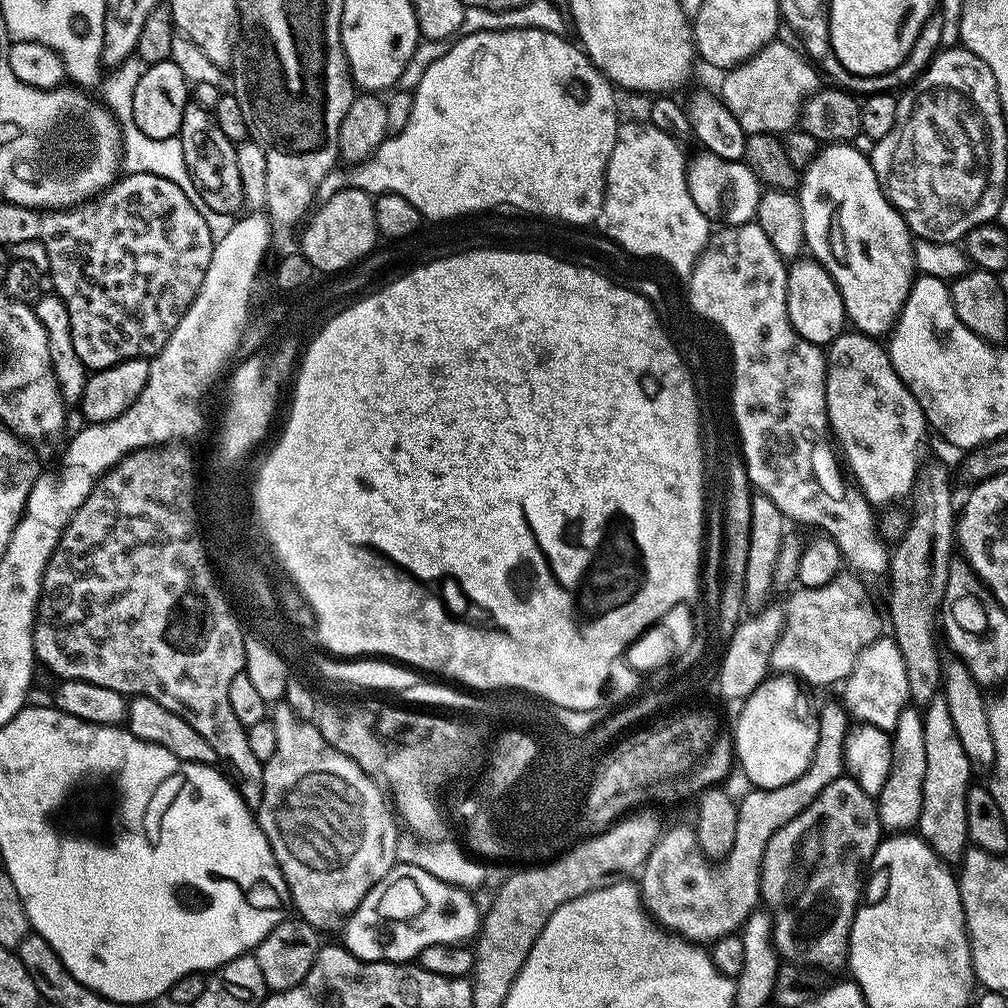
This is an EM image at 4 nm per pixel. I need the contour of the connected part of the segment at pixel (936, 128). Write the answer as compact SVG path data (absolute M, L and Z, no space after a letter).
M945 47L937 52L928 67L903 93L905 96L899 97L894 130L890 130L886 138L876 141L870 155L880 189L904 217L908 231L913 237L934 243L955 244L963 241L964 235L980 224L993 223L1000 215L1002 198L1006 195L1000 188L1002 180L994 180L994 190L986 190L984 186L984 180L990 178L984 176L984 88L995 86L994 74L990 74L990 66L969 48L955 47Z

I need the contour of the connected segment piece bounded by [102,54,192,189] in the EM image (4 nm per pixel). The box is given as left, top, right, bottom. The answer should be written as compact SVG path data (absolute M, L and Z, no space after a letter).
M136 54L130 55L114 69L109 75L105 75L102 82L104 88L105 104L111 108L114 117L120 124L122 133L122 164L127 173L148 173L157 174L160 178L174 182L179 189L188 188L191 176L185 166L185 158L182 153L181 140L177 136L158 139L149 138L134 123L134 89L138 86L138 79L144 73L146 65Z

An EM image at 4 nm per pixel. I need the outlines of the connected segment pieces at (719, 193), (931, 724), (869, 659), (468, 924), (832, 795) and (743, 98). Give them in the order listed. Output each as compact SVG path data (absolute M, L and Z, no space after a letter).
M700 150L693 160L691 157L687 161L686 167L690 198L694 198L694 206L698 206L704 216L717 216L721 220L719 223L724 226L750 224L755 221L762 185L743 160L718 158L718 154Z
M937 694L933 697L923 709L922 715L926 738L926 782L922 786L922 814L918 832L941 860L959 861L970 844L966 794L973 783L974 773L966 758L966 750L962 750L962 742L958 742L954 721L950 718L950 706L946 706L944 695Z
M881 634L862 650L862 654L858 654L858 662L854 662L854 670L843 681L843 688L842 703L853 721L873 724L889 734L895 730L902 710L909 707L910 699L903 654L891 635Z
M398 862L368 891L366 898L358 902L356 909L347 914L343 921L342 947L359 960L387 960L389 964L403 964L415 961L426 946L471 941L479 933L482 923L481 909L476 909L472 896L471 891L442 882L442 878L434 878L434 874L418 866Z
M847 774L840 776L834 782L830 782L830 786L826 786L826 790L822 790L822 794L818 794L818 798L814 798L814 802L810 802L810 806L806 806L806 810L802 810L802 814L798 814L790 822L786 822L786 826L779 828L774 834L774 838L770 838L770 842L764 851L762 866L760 867L760 894L763 907L768 915L772 917L772 942L776 945L776 951L781 961L787 962L797 969L799 969L798 967L821 968L824 972L836 972L839 968L843 969L847 965L850 930L856 917L856 909L862 903L862 876L860 880L860 871L863 868L865 871L866 862L871 861L881 839L880 815L876 809L875 799L867 796L856 785L855 780Z
M778 39L744 63L727 69L723 76L718 95L730 114L738 118L738 126L742 126L748 136L759 132L787 134L793 131L800 119L802 102L822 84L821 73L814 67L813 61L803 51L784 46Z

